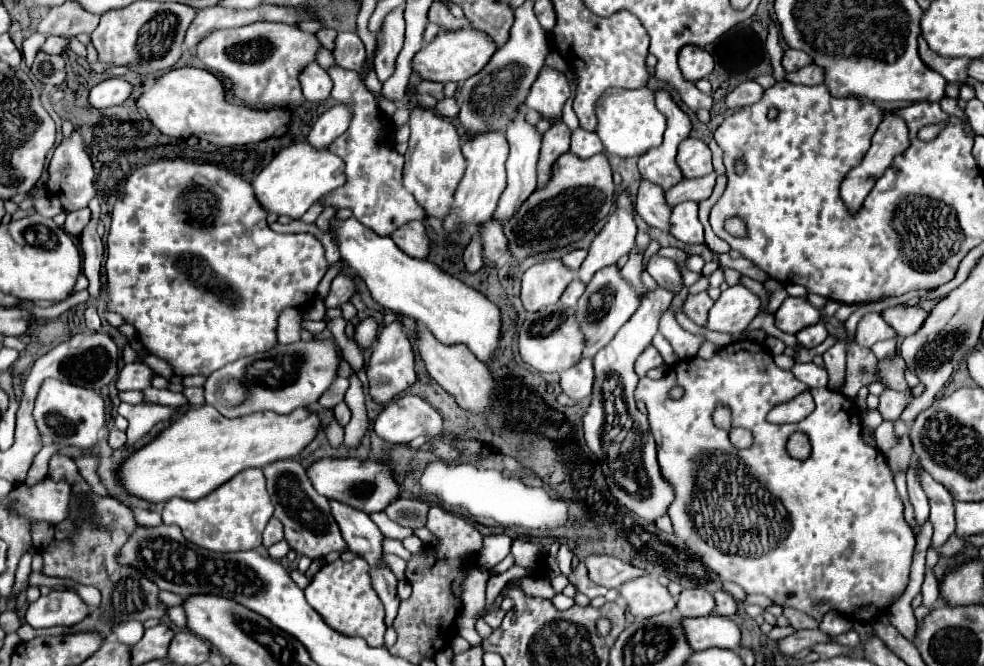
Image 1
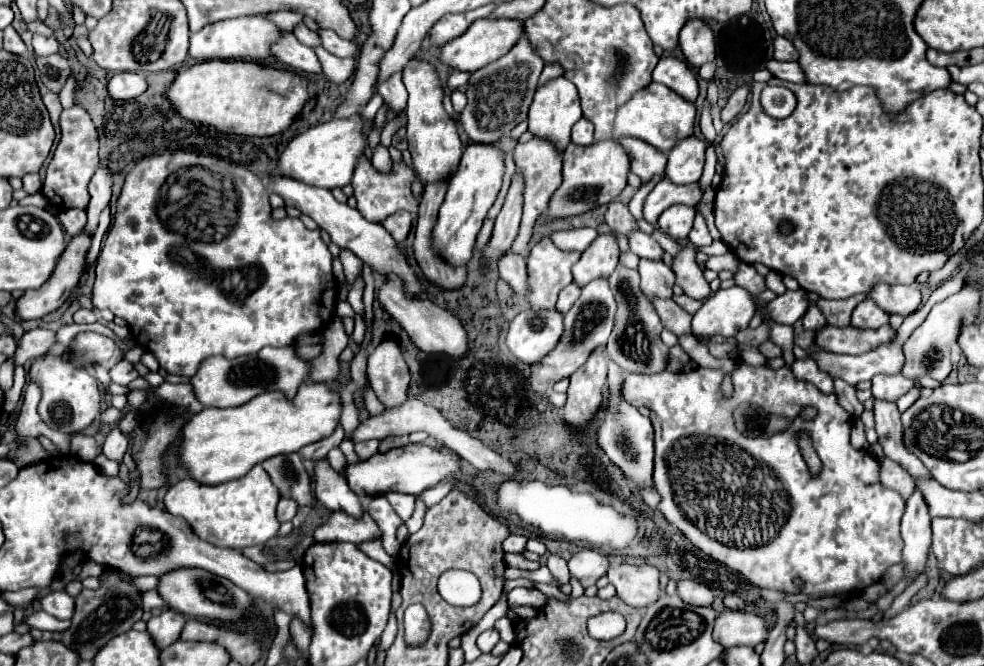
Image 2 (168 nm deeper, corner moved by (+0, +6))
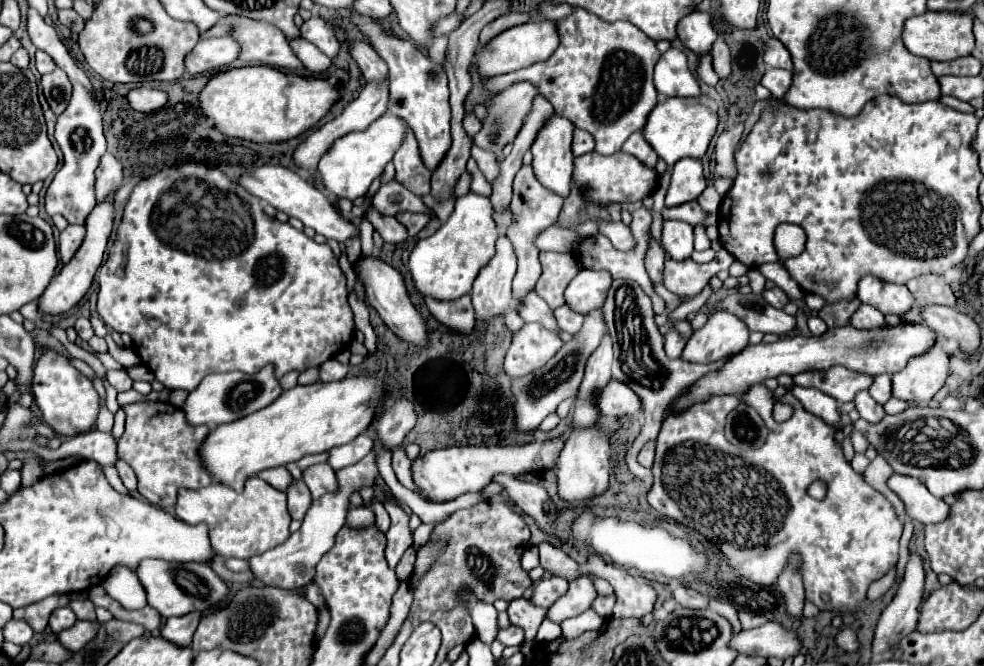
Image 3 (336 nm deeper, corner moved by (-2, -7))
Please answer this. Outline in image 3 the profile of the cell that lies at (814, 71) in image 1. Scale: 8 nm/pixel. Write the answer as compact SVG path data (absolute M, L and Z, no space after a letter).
M768 69L760 81L774 97L784 97L792 85L792 71Z

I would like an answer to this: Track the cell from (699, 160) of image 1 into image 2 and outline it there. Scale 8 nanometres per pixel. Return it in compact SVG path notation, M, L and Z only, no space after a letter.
M684 138L670 150L668 164L666 164L666 178L674 184L692 184L698 182L704 168L704 150L706 144L696 138Z

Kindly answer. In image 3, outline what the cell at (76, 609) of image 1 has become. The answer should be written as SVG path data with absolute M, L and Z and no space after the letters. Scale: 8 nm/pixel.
M60 607L60 609L56 609L56 611L50 615L48 627L52 629L52 633L60 633L60 631L72 627L74 623L76 623L76 615L72 613L72 609L70 609L70 607Z

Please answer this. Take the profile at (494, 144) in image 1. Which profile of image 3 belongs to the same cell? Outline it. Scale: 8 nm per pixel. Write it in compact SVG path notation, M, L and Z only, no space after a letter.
M468 191L468 195L456 199L454 211L450 213L448 221L442 223L432 237L416 243L410 255L410 271L414 285L422 295L448 301L470 293L478 271L494 255L498 227L492 213L494 209L490 197Z

